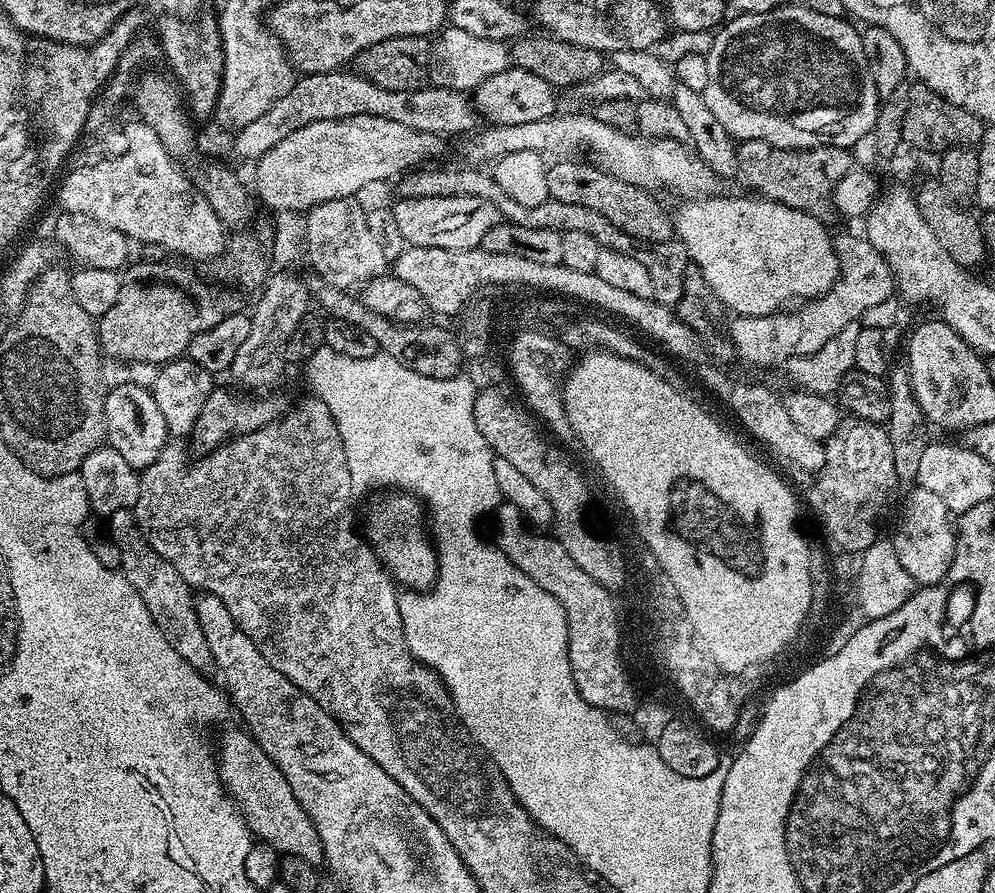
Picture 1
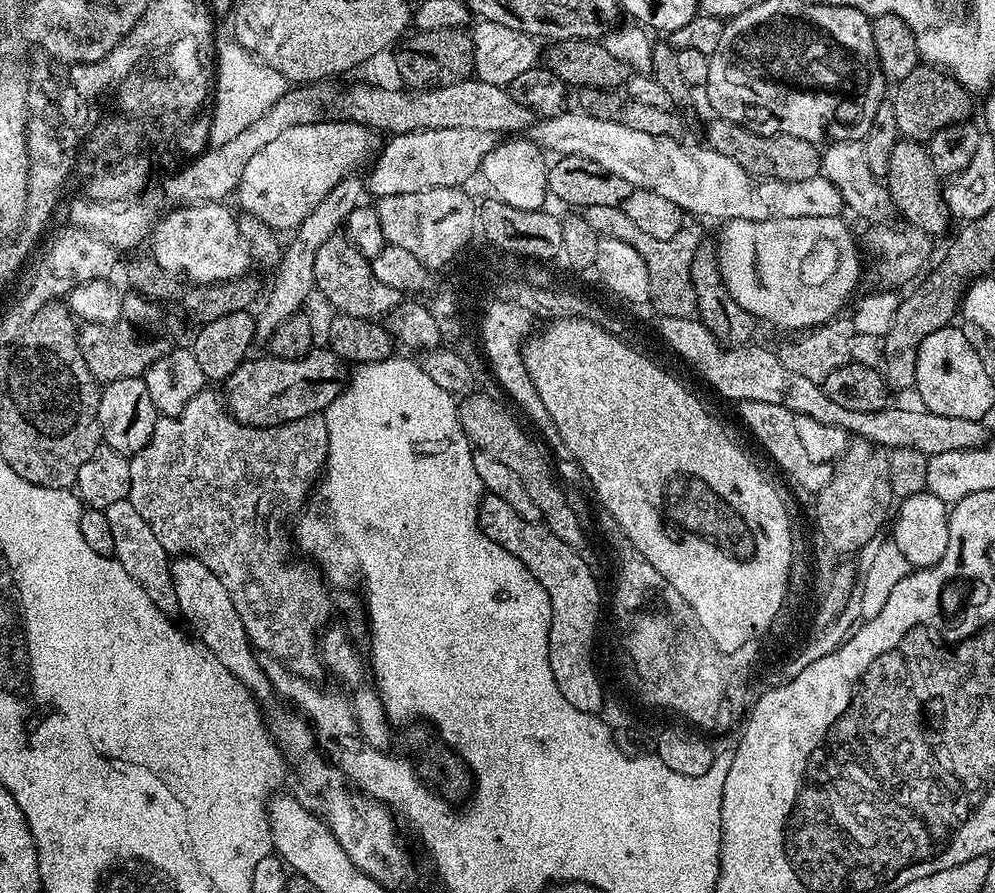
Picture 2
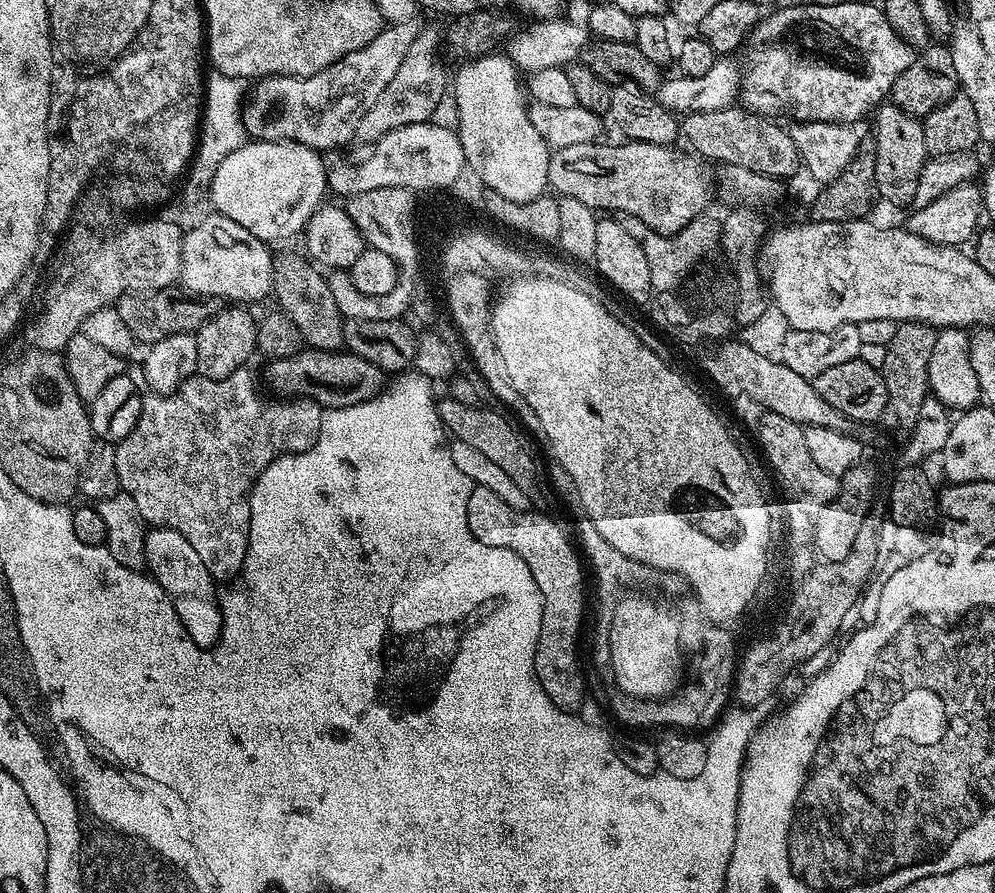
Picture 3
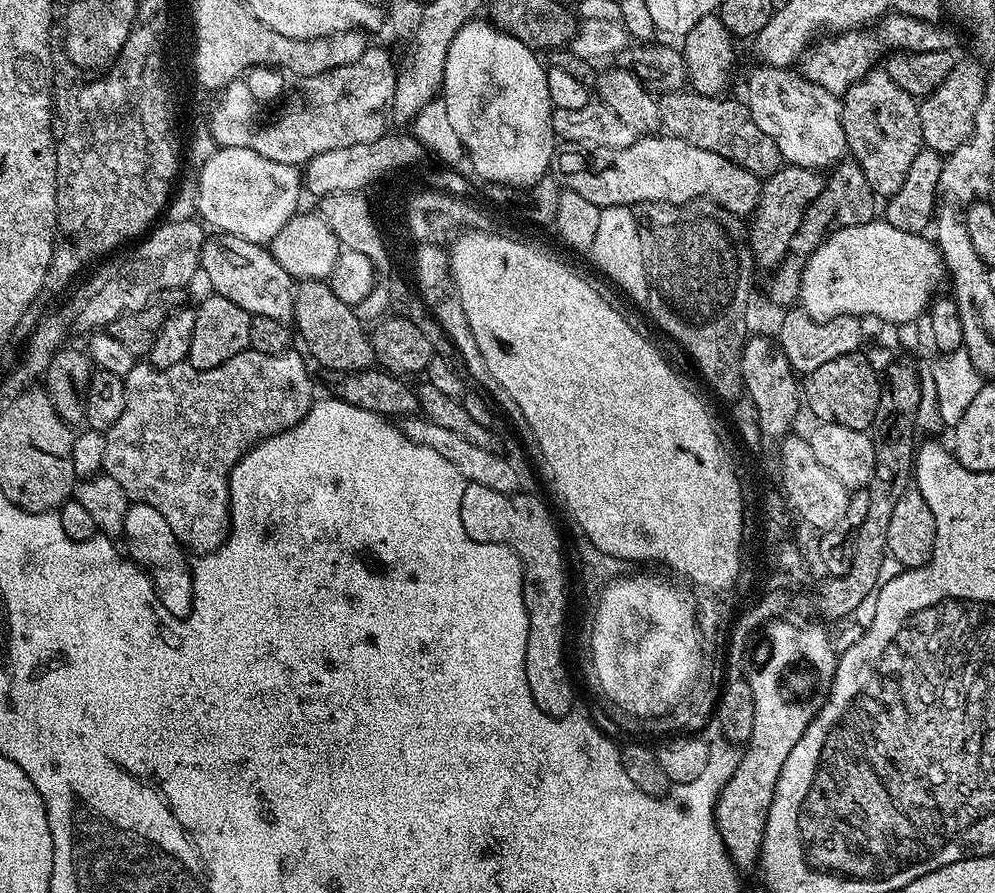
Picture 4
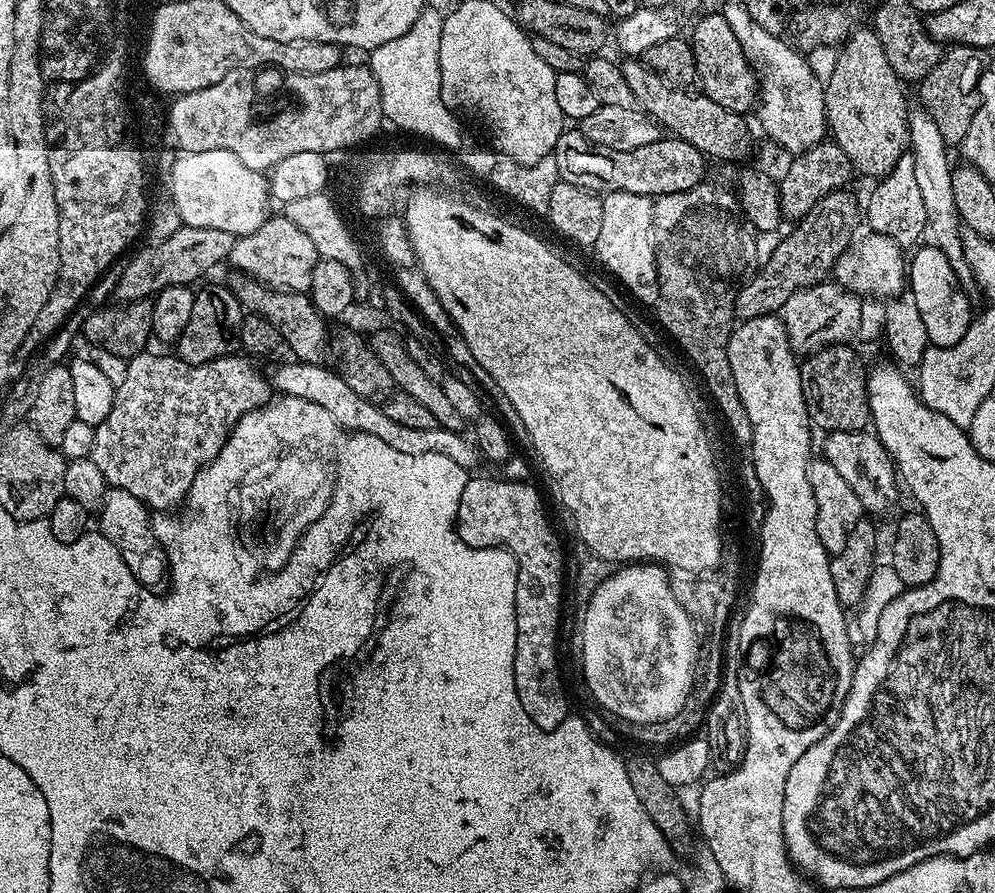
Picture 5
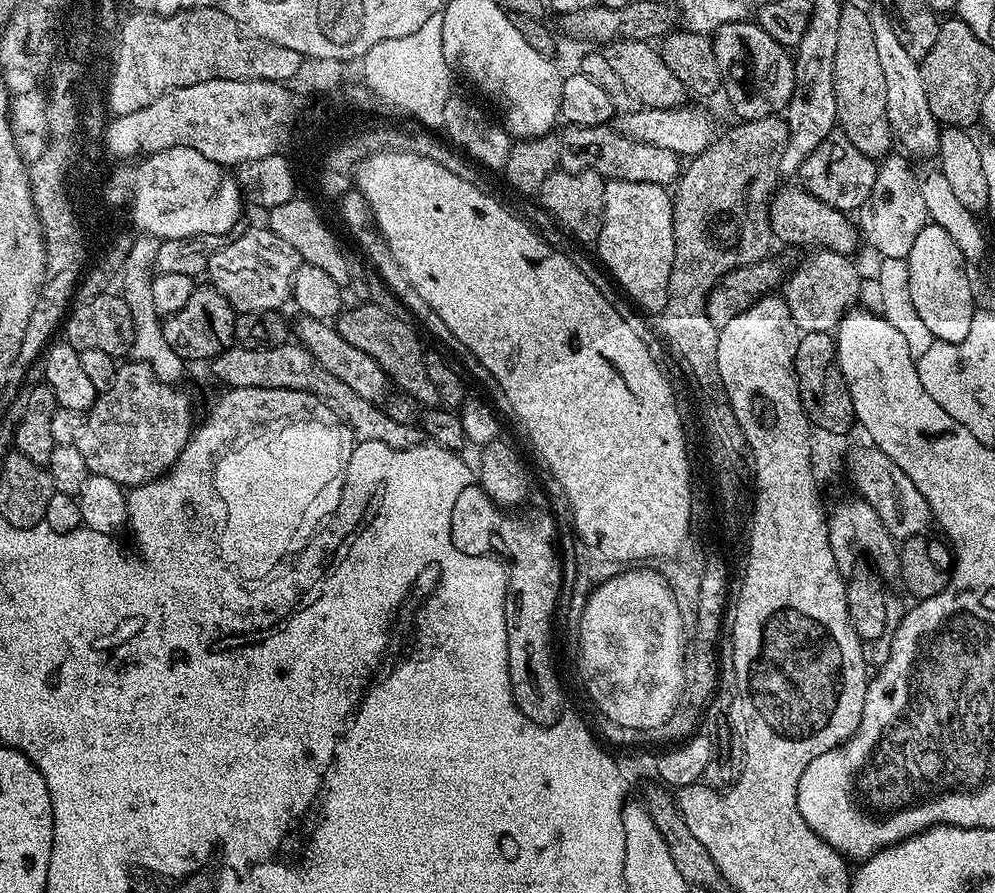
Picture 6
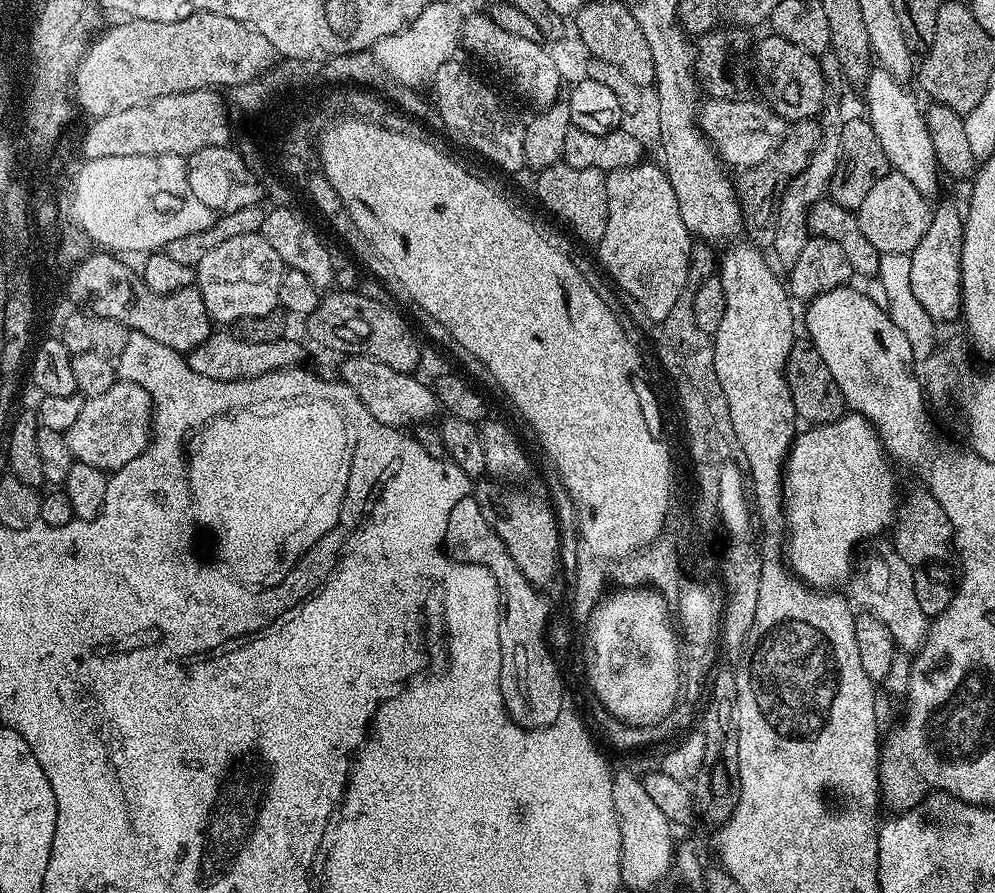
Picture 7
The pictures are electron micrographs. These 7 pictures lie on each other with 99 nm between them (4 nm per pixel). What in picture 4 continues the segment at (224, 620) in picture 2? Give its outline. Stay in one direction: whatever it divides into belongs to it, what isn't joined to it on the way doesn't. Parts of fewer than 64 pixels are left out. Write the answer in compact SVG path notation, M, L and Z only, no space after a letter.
M129 503L124 518L122 540L127 555L152 579L152 586L162 606L166 606L170 614L181 618L187 616L192 603L192 570L189 557L184 557L186 555L184 545L174 534L174 530L170 530L170 522L166 522L166 518L162 518L162 514L154 510L154 506Z

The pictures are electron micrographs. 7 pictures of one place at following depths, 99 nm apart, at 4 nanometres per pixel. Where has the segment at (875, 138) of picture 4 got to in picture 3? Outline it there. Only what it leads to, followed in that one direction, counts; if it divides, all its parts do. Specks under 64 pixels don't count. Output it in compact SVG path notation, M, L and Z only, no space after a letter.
M891 102L881 103L871 120L872 132L876 135L874 178L880 191L879 199L889 200L892 204L911 205L920 171L925 160L929 159L924 145L924 125L917 117L903 112L897 104Z

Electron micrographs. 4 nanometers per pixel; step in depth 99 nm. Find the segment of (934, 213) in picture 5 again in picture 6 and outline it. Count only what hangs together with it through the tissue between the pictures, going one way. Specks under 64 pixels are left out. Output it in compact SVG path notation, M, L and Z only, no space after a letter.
M883 7L871 9L874 26L874 46L878 50L878 62L882 66L882 74L886 77L886 110L888 121L892 124L895 139L907 153L917 152L920 156L935 157L940 150L941 124L930 114L930 102L926 98L926 86L920 73L917 57L902 46L896 28L892 25L892 17Z

